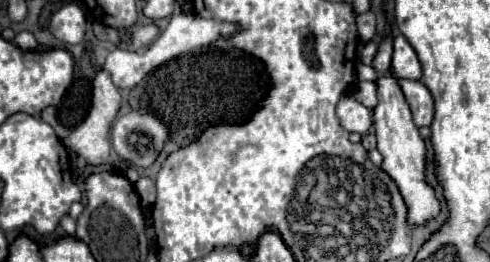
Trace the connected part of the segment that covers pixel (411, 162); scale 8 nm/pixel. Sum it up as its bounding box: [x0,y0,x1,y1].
[373,25,439,225]

